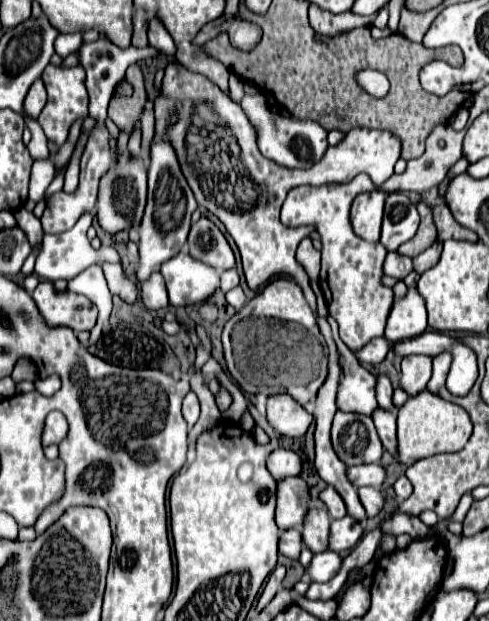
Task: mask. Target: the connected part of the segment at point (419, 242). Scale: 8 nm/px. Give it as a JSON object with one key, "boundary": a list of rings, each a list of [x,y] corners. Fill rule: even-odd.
{"boundary":[[[419,201],[417,203],[417,211],[421,215],[421,225],[419,225],[419,231],[417,235],[403,243],[397,253],[399,255],[407,255],[407,257],[417,257],[419,253],[423,253],[427,247],[431,247],[435,241],[437,241],[437,229],[435,229],[435,223],[433,223],[433,209],[425,203],[425,201]]]}

